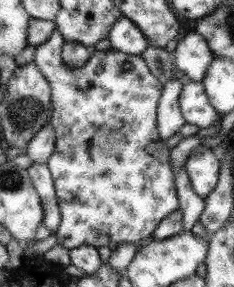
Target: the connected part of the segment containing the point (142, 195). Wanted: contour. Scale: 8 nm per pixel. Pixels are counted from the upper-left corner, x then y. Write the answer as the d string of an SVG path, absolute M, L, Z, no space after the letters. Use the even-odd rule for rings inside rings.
M54 30L43 44L36 46L32 61L50 90L52 113L48 122L53 127L56 139L46 165L61 215L59 226L53 233L56 244L69 251L83 244L97 249L109 246L111 242L137 243L151 236L157 224L178 208L170 148L159 138L156 127L156 110L162 84L149 72L140 56L111 48L94 50L88 61L76 69L68 67L60 58L62 44L62 36ZM123 62L129 62L131 69L122 69Z

